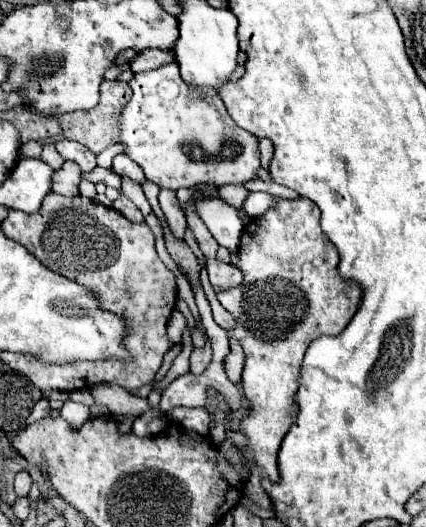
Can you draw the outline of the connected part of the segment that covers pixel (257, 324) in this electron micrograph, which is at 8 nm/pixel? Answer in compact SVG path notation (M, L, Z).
M277 200L277 206L249 222L241 236L239 264L243 284L235 290L219 292L221 306L233 314L235 326L227 330L245 352L243 394L249 400L249 412L239 430L247 438L243 456L255 466L249 476L249 498L261 508L273 508L261 486L263 478L279 482L277 452L287 428L297 418L295 392L299 370L307 346L329 330L343 330L357 310L361 290L347 288L339 278L339 254L319 226L319 208L307 200Z

